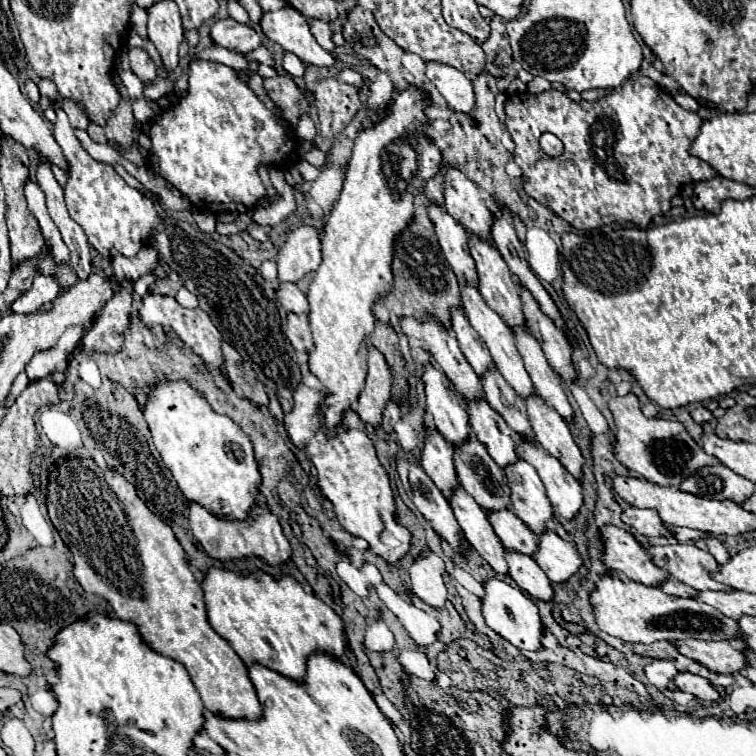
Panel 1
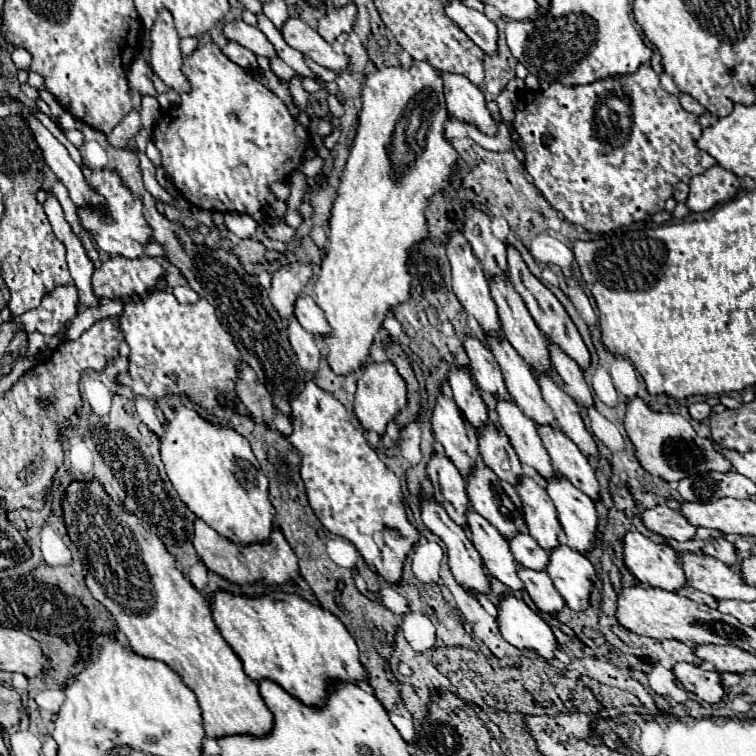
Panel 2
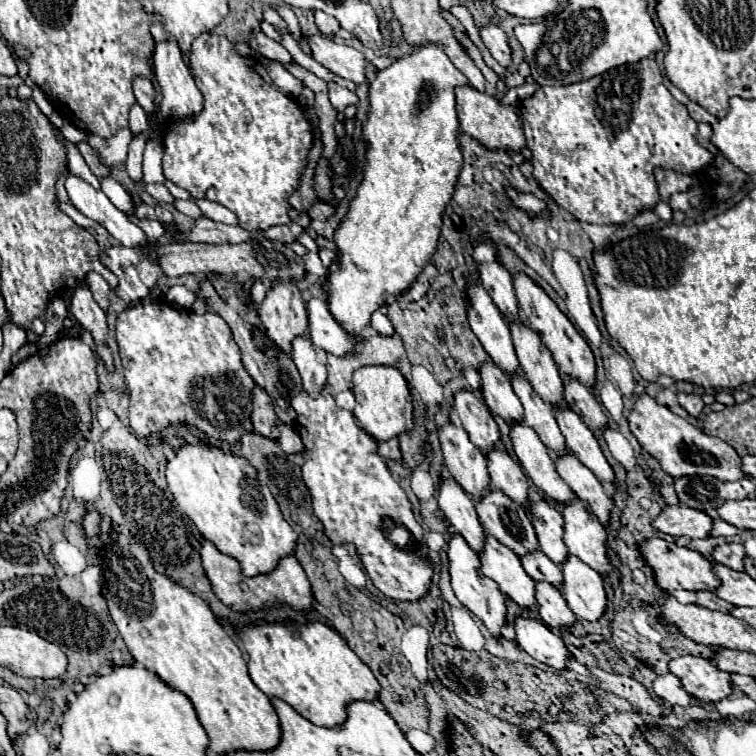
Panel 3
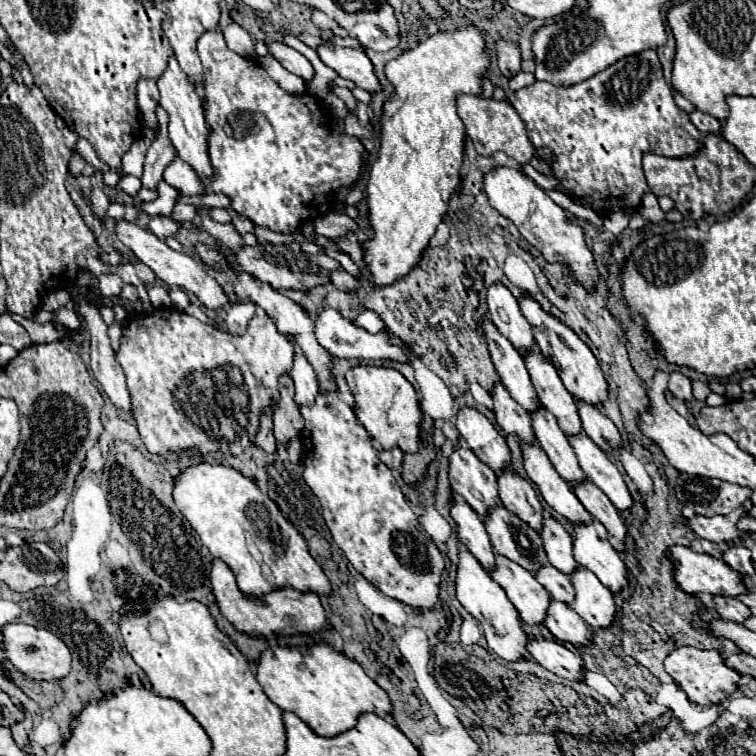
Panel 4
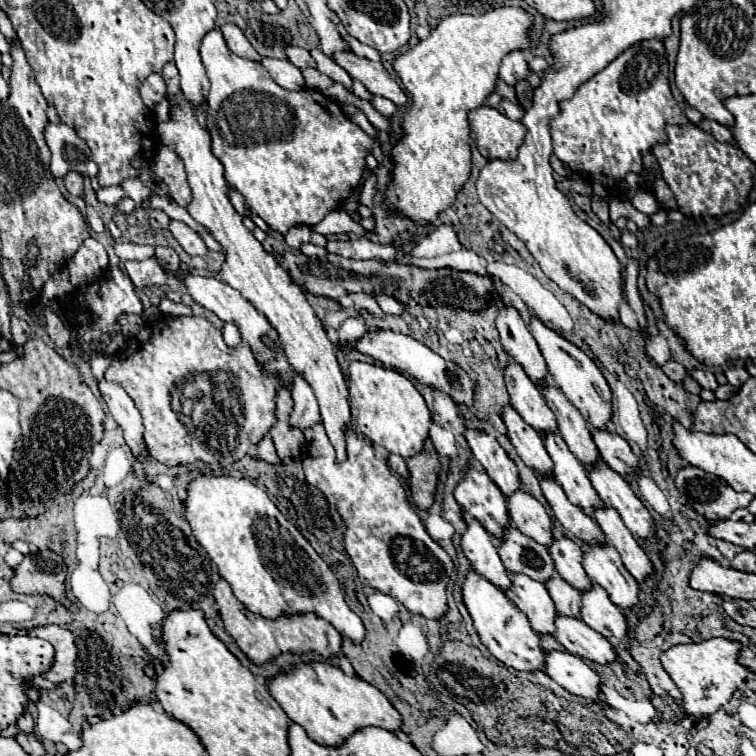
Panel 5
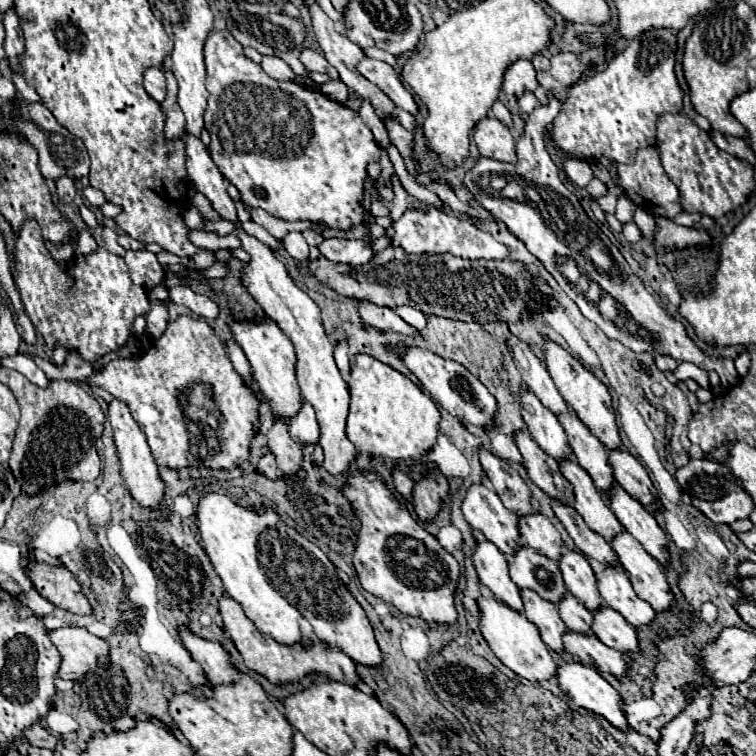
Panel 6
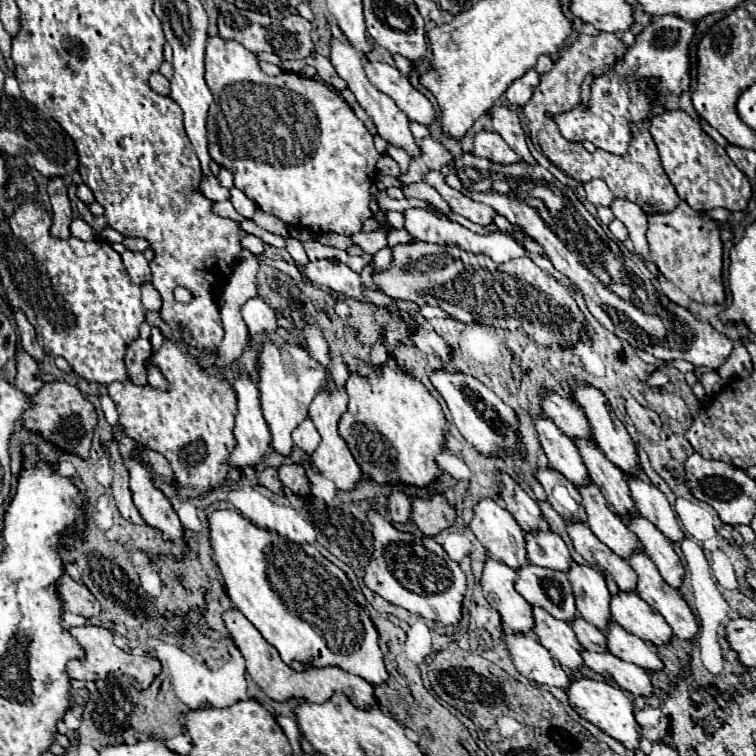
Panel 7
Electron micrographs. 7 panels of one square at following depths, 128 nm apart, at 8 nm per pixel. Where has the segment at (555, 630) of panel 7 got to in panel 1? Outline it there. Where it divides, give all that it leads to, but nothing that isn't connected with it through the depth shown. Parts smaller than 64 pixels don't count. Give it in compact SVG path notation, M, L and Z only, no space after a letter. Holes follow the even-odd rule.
M462 486L452 492L448 502L454 510L464 538L472 544L472 548L494 568L494 572L506 574L508 566L504 560L504 546L494 534L486 512L476 504L476 500L468 492L464 492Z

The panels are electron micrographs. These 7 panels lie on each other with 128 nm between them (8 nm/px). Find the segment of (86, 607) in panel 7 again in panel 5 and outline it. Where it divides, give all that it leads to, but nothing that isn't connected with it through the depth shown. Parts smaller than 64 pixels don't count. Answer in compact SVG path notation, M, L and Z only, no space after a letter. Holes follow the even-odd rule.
M44 548L38 556L24 556L22 564L14 568L10 586L18 594L48 594L74 612L76 608L64 594L64 580L66 564L62 556Z

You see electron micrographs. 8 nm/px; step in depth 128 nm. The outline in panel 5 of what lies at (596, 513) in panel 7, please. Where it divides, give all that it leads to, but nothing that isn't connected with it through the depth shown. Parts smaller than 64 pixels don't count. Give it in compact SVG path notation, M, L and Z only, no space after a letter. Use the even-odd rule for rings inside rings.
M548 432L544 436L544 446L554 462L554 478L566 492L568 500L578 504L588 516L592 516L592 510L602 506L602 500L590 484L584 464L568 450L558 432Z

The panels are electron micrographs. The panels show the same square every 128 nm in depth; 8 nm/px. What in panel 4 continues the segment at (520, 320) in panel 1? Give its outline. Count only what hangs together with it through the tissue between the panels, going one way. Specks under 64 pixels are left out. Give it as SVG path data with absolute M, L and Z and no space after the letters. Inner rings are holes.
M536 348L530 352L524 352L524 364L530 372L530 378L536 388L540 404L556 416L562 432L566 432L566 434L580 432L582 424L578 418L576 402L574 402L572 394L564 388L552 362Z

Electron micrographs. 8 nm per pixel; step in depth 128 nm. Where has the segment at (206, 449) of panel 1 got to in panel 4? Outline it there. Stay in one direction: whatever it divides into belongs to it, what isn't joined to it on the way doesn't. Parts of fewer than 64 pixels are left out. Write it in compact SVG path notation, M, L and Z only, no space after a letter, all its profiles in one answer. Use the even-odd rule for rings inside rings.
M208 462L192 464L176 476L172 496L210 554L224 560L236 574L242 592L262 596L276 588L296 588L330 594L330 582L310 556L306 540L284 520L270 496L238 470Z

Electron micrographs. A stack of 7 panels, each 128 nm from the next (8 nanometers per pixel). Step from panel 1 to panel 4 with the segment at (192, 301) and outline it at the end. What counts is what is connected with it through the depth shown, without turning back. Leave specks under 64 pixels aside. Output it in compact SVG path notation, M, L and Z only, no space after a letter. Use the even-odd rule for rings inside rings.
M172 288L170 298L172 298L172 306L178 308L178 310L186 310L188 304L190 304L190 298L182 288Z

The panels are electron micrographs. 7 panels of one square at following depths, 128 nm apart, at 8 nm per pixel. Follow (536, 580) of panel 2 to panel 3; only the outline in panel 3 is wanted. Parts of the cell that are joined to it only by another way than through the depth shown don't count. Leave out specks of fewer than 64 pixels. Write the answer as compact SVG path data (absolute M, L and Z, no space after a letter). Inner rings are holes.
M536 582L536 604L544 624L552 628L570 626L576 622L576 616L566 606L566 600L560 596L560 590L550 582Z

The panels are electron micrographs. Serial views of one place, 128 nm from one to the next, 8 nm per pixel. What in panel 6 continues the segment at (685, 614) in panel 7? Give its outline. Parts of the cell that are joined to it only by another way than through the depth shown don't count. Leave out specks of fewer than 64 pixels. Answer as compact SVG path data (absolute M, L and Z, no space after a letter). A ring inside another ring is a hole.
M626 530L618 532L610 540L610 546L616 552L622 568L626 570L634 592L642 600L646 600L656 612L666 610L674 602L674 596L668 590L668 582L658 560L652 558L642 548L642 544L632 538Z

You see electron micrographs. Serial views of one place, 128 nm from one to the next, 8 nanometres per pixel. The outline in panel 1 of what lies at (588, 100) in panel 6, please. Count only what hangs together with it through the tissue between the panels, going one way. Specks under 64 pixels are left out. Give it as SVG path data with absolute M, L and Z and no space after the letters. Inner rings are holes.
M638 76L622 84L620 88L608 90L606 98L598 102L572 102L558 90L548 90L538 96L534 94L512 94L506 104L506 128L514 140L514 162L522 168L524 190L528 196L554 210L576 230L594 230L604 224L632 222L646 228L658 214L670 210L670 200L680 188L692 180L712 180L716 172L702 160L690 156L688 148L698 136L702 118L696 112L680 108L674 98L664 92L654 80ZM552 132L564 144L560 158L546 156L540 148L540 136Z

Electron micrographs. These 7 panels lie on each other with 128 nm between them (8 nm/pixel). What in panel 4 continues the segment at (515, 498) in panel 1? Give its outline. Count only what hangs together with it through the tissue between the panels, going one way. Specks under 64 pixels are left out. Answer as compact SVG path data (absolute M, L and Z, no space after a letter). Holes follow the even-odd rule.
M546 514L540 536L542 536L544 550L548 554L550 564L564 574L574 572L578 564L572 556L572 536L566 532L564 524L560 520L556 520L554 516Z

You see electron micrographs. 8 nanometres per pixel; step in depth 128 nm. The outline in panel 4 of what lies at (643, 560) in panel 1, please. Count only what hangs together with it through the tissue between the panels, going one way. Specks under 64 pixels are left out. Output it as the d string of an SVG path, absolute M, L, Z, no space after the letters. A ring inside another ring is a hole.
M670 546L668 556L674 564L674 582L682 592L708 592L738 596L744 592L740 574L708 554L692 552L686 546Z

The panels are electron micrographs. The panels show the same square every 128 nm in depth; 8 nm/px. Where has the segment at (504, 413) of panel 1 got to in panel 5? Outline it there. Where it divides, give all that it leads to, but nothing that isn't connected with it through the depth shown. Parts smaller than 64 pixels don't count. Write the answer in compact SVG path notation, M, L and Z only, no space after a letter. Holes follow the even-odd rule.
M538 474L544 498L548 500L556 520L570 530L574 536L578 536L580 540L588 542L588 544L596 544L596 542L604 542L604 534L598 526L598 522L594 518L590 518L588 514L584 514L584 510L576 504L572 504L568 500L568 496L564 494L564 490L560 488L560 484L552 478L552 476L542 476Z

